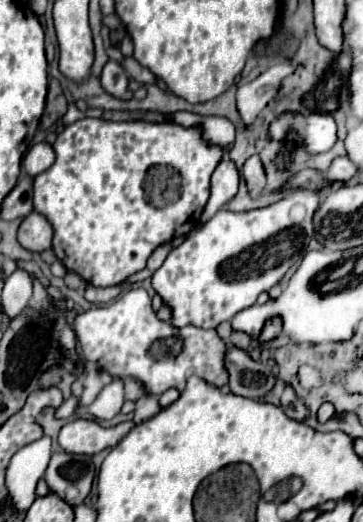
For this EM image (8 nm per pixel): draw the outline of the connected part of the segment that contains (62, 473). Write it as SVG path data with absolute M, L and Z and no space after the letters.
M56 451L52 453L44 479L48 483L48 489L68 505L80 505L92 489L94 473L96 471L90 457Z

